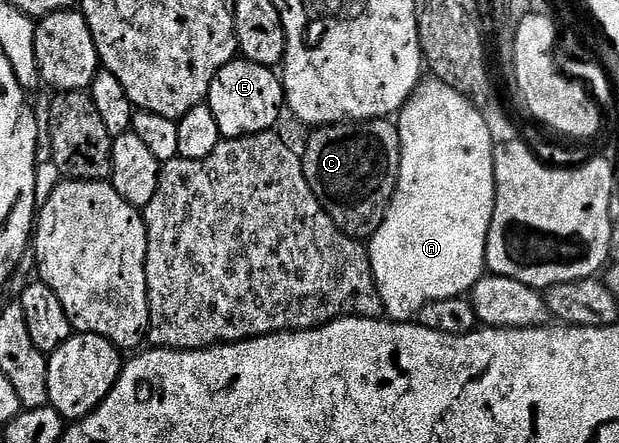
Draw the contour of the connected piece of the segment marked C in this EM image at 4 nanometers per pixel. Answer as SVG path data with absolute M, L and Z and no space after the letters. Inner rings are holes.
M373 120L371 122L358 122L355 124L337 124L335 126L322 126L311 131L308 143L302 149L302 161L304 164L304 175L314 192L316 199L323 204L324 211L334 220L336 227L343 234L349 234L350 237L357 240L368 240L380 230L380 225L384 222L384 217L388 214L388 205L393 205L397 197L396 180L400 176L400 127L392 120Z

